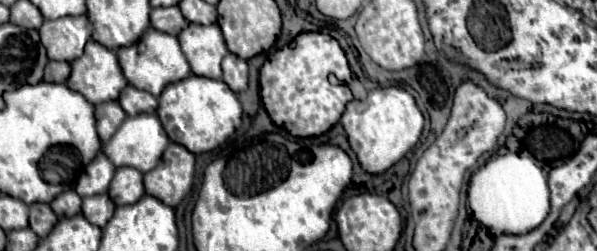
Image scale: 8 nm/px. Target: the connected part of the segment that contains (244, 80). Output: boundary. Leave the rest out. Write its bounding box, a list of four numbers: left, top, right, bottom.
[222,54,248,92]

